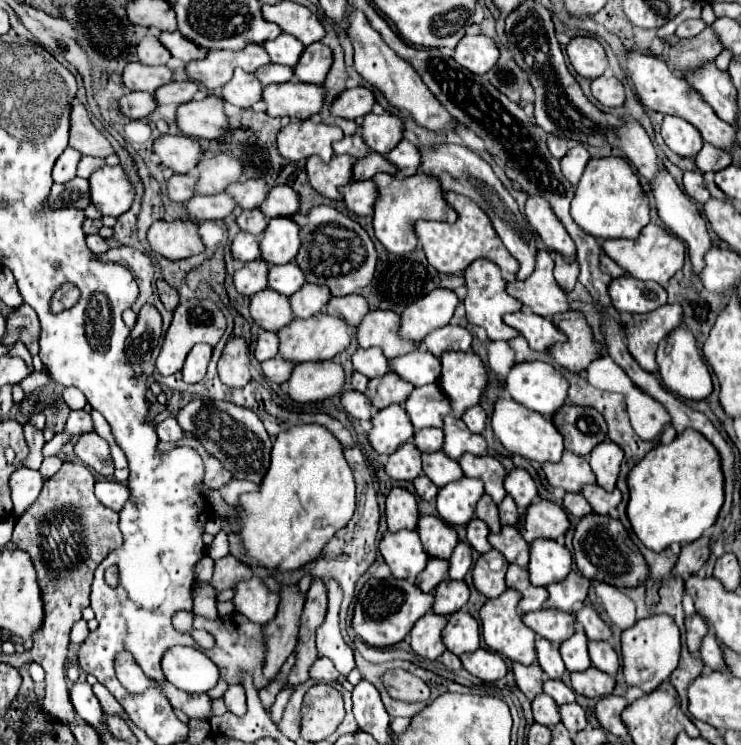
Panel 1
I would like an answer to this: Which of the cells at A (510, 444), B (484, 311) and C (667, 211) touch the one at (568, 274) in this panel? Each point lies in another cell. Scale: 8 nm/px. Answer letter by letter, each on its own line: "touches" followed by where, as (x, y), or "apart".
A: apart
B: apart
C: apart

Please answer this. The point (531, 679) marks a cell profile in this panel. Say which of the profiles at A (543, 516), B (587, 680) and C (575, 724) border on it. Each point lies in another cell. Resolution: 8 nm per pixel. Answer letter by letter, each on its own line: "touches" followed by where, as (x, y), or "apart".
A: apart
B: apart
C: apart

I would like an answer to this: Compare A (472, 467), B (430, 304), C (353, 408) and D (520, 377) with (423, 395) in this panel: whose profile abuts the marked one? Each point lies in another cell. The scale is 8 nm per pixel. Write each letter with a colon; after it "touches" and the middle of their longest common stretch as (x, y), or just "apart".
A: apart
B: apart
C: apart
D: apart

